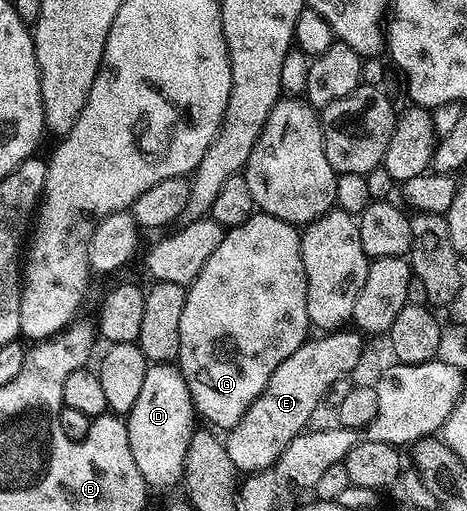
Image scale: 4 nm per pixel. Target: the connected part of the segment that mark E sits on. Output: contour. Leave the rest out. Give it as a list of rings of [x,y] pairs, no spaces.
[[[338,329],[316,337],[306,339],[275,373],[271,373],[271,381],[267,381],[263,393],[259,393],[240,422],[224,436],[225,448],[231,453],[231,461],[235,461],[238,472],[252,473],[270,467],[294,437],[310,426],[309,418],[331,385],[340,378],[352,376],[360,365],[365,339],[356,330]]]

